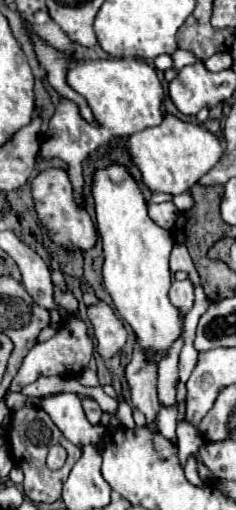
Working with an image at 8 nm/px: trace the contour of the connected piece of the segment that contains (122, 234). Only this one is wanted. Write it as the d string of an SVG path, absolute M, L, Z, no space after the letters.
M111 165L95 173L93 183L97 231L103 241L103 283L109 291L119 315L137 335L137 345L151 353L159 363L171 345L181 337L179 311L169 301L172 274L169 253L173 249L171 233L161 229L147 215L147 203L135 179L121 165Z

